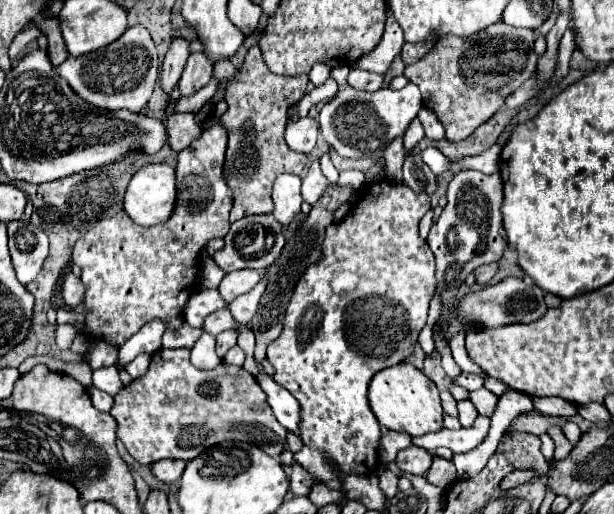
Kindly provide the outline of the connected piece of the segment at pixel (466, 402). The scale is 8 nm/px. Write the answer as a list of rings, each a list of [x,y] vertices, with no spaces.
[[[464,398],[464,400],[458,402],[458,416],[460,416],[460,424],[462,424],[464,428],[470,426],[470,424],[476,420],[478,412],[476,412],[476,408],[474,408],[474,404],[472,404],[470,398]]]

